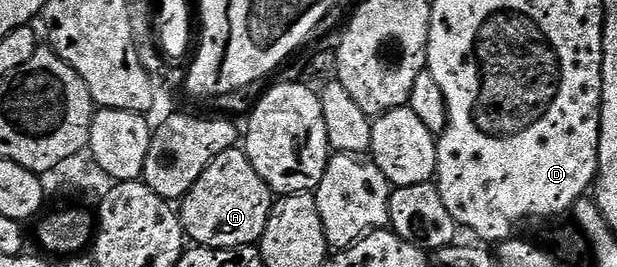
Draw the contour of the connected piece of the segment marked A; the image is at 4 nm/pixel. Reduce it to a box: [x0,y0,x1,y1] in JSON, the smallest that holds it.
[178,146,274,251]

